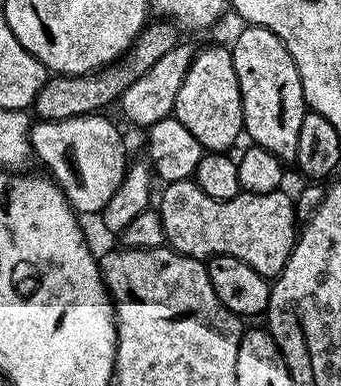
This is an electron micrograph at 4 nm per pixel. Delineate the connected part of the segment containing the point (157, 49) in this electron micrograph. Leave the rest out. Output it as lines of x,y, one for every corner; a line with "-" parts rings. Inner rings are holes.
169,20
154,21
143,26
133,46
123,57
102,67
101,70
93,70
91,74
59,74
47,77
44,88
40,88
34,101
33,113
38,113
37,117
41,121
59,122
79,118
85,114
97,114
104,110
104,106
110,105
113,101
115,103
136,79
144,76
144,72
148,72
148,68
152,68
152,64
156,64
156,60
164,56
164,52
172,52
172,48
179,45
180,30
175,23

